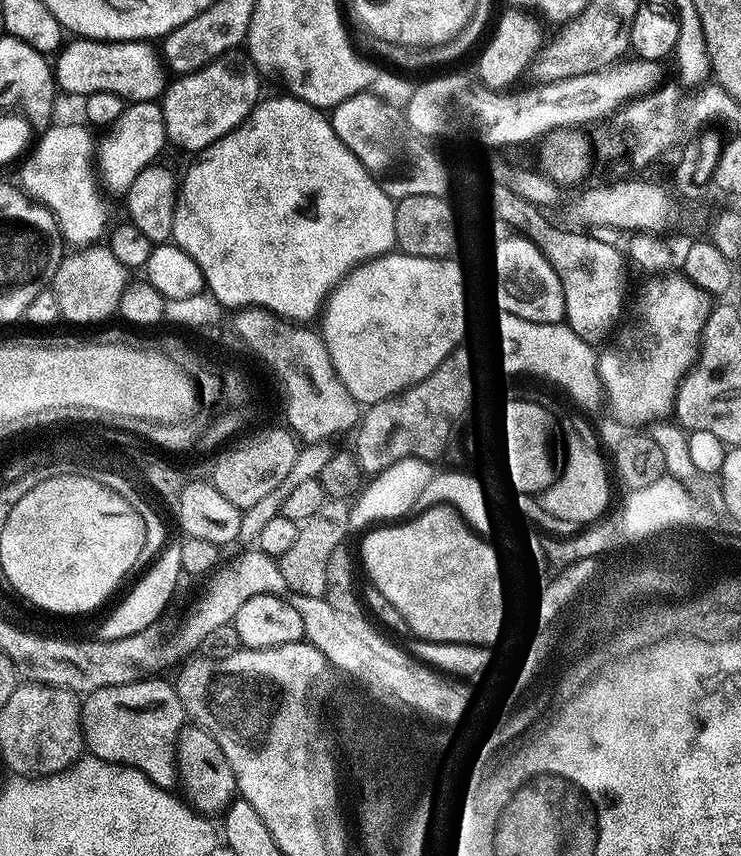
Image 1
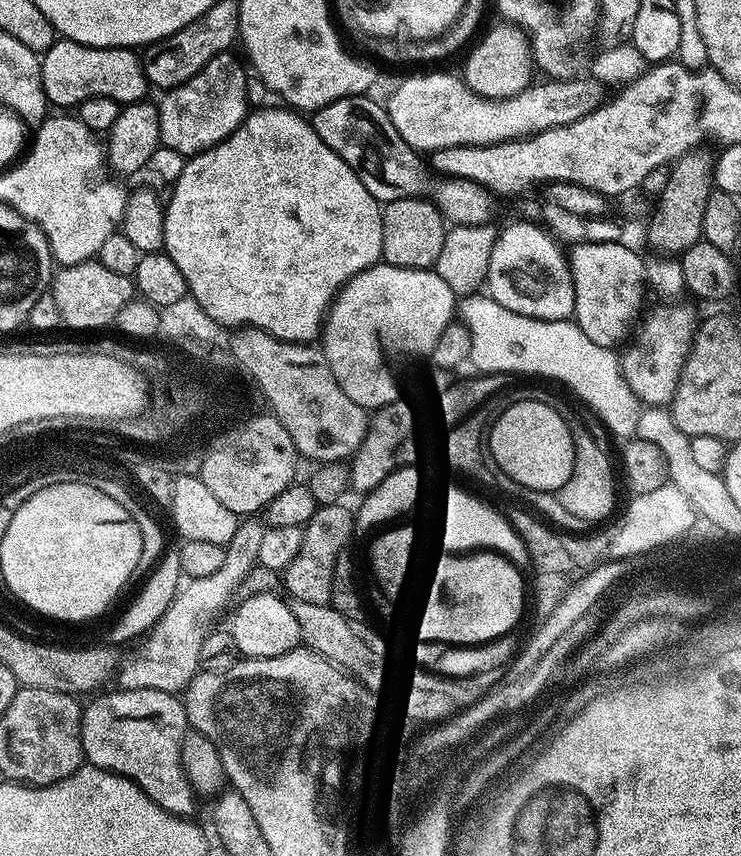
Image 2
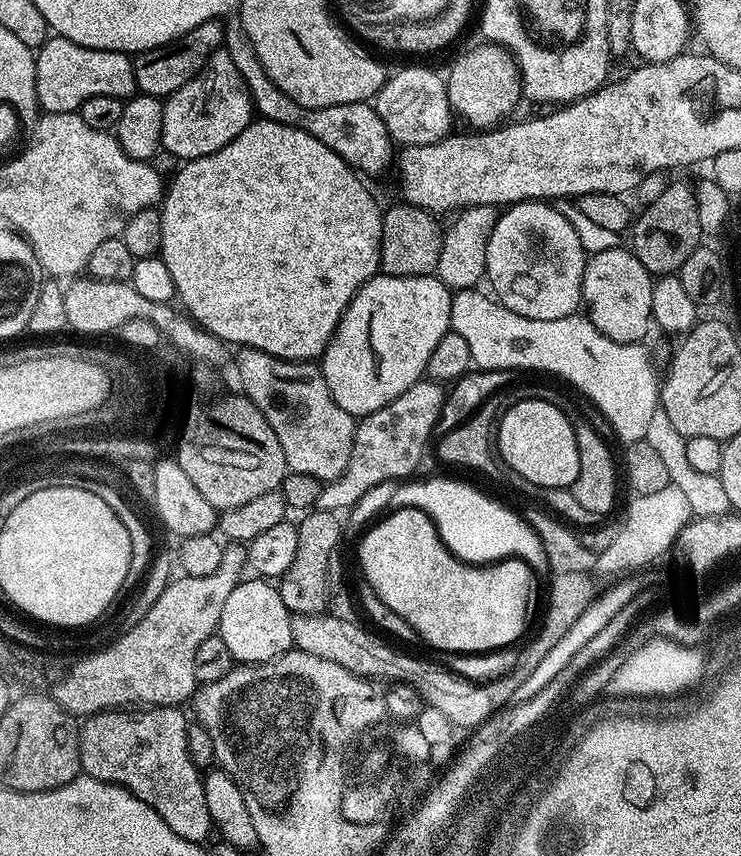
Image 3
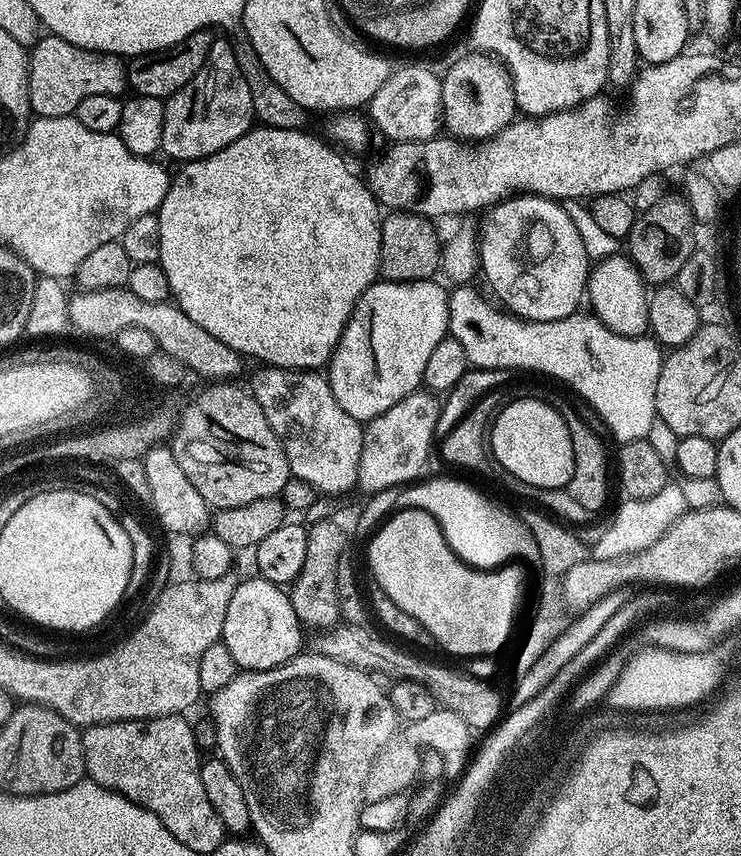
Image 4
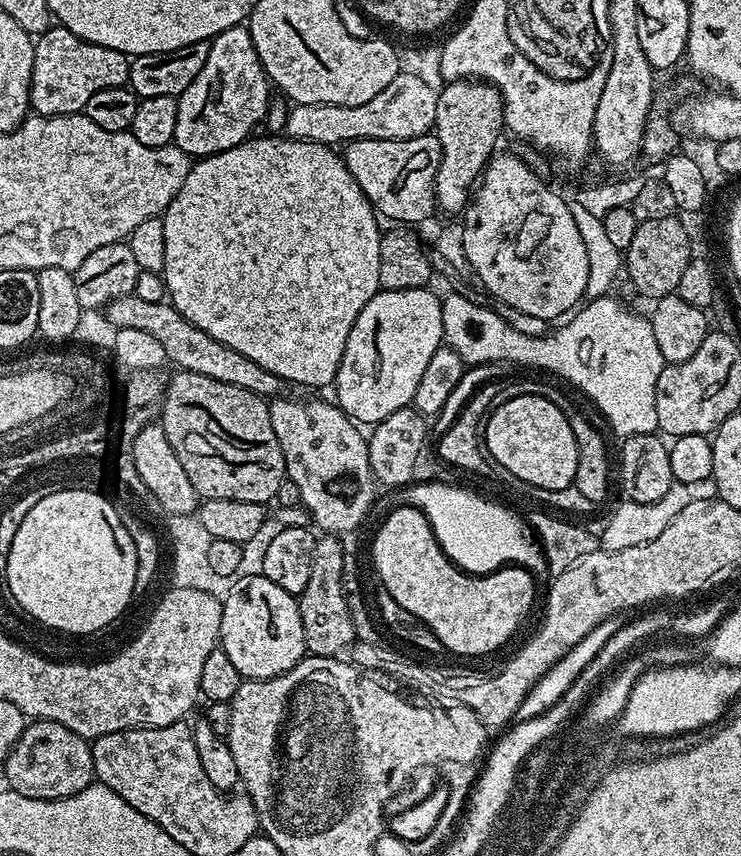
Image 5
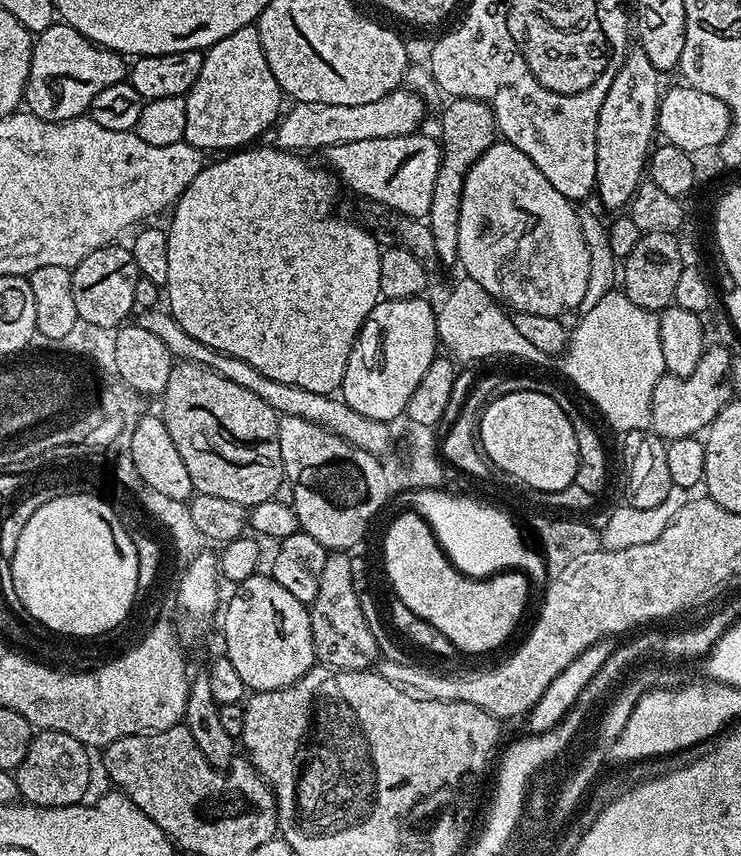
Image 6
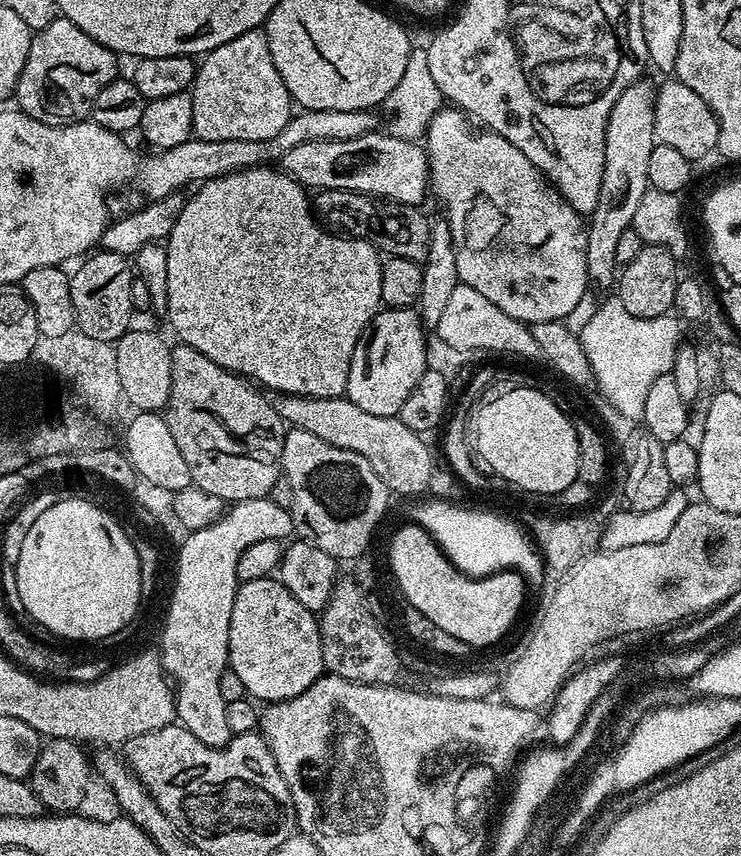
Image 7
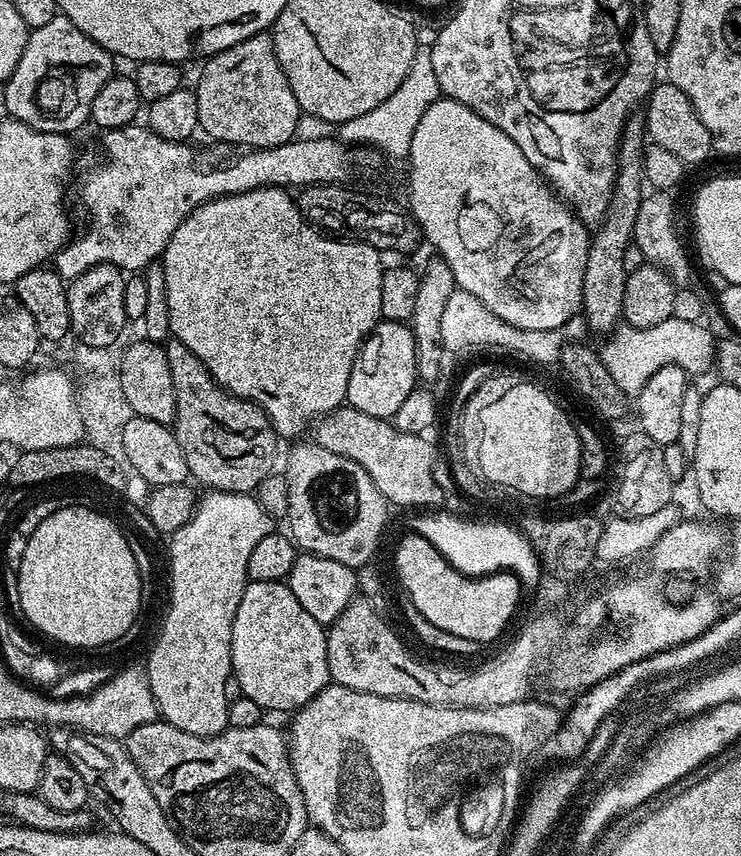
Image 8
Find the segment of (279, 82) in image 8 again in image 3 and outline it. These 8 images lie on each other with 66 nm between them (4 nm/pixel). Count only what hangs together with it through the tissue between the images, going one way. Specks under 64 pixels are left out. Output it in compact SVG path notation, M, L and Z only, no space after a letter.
M221 50L208 59L206 66L202 66L186 86L164 100L160 143L165 153L168 151L170 155L177 156L180 162L197 160L206 154L214 154L214 150L222 150L222 146L238 138L253 119L251 94L238 72L235 55Z

